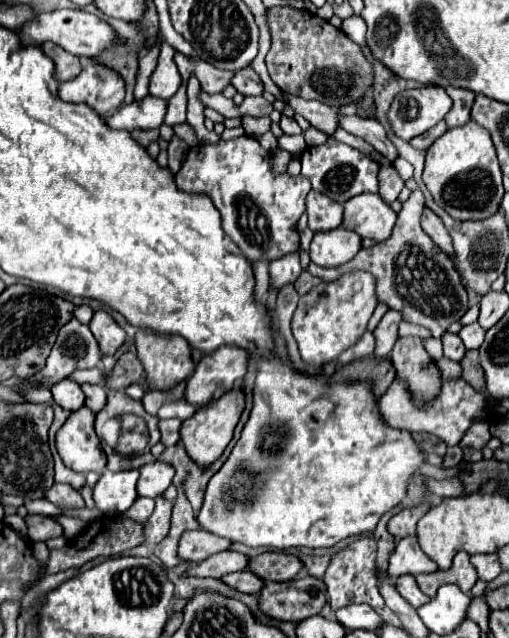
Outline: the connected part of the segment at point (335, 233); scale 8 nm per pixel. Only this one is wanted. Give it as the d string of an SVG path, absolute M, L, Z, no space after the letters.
M343 226L317 232L311 240L311 260L317 266L335 268L339 264L349 262L361 248L361 238L353 234L353 230L345 230Z

